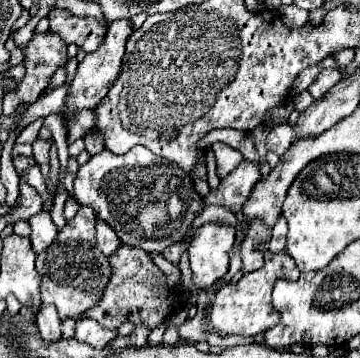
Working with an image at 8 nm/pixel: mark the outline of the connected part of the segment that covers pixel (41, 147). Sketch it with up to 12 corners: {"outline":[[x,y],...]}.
{"outline":[[51,139],[33,141],[33,157],[41,173],[49,175]]}

